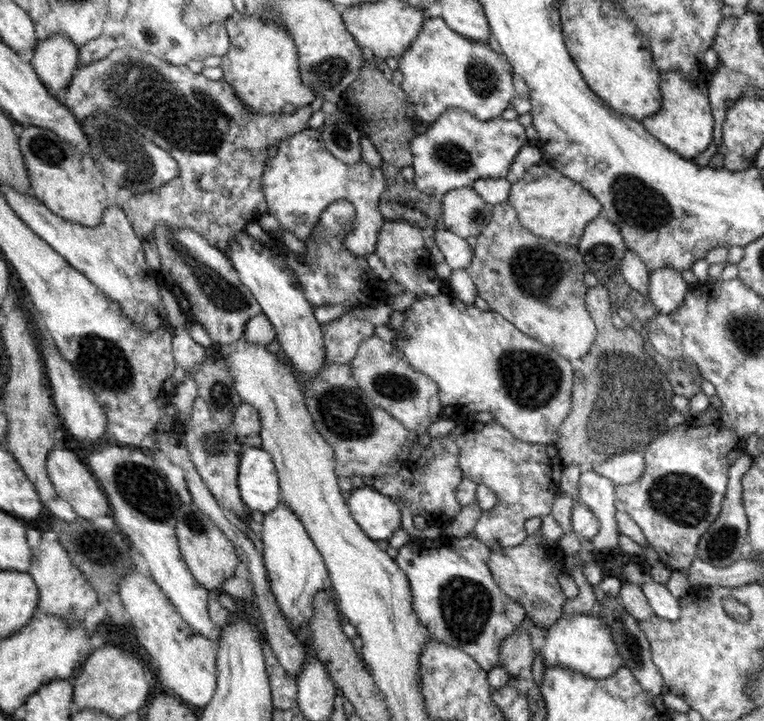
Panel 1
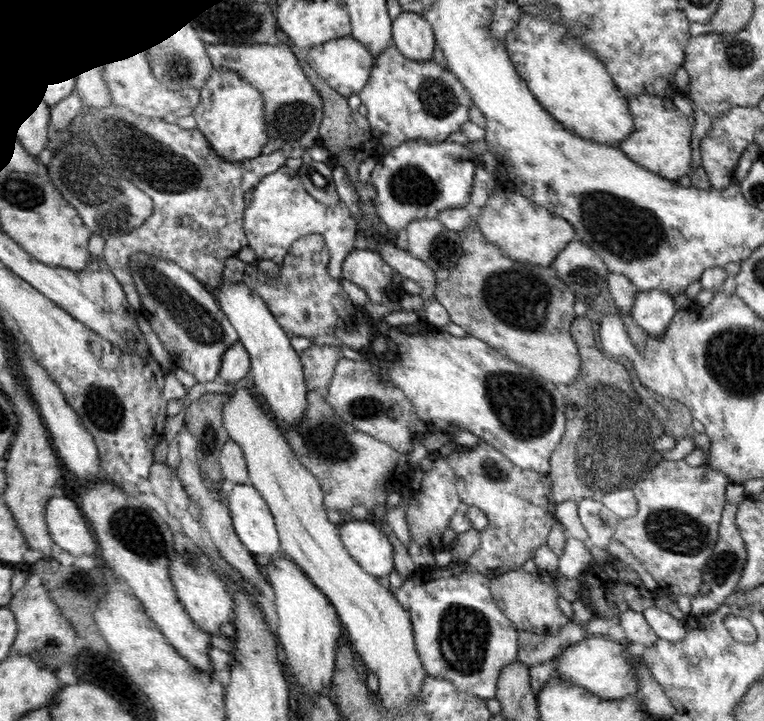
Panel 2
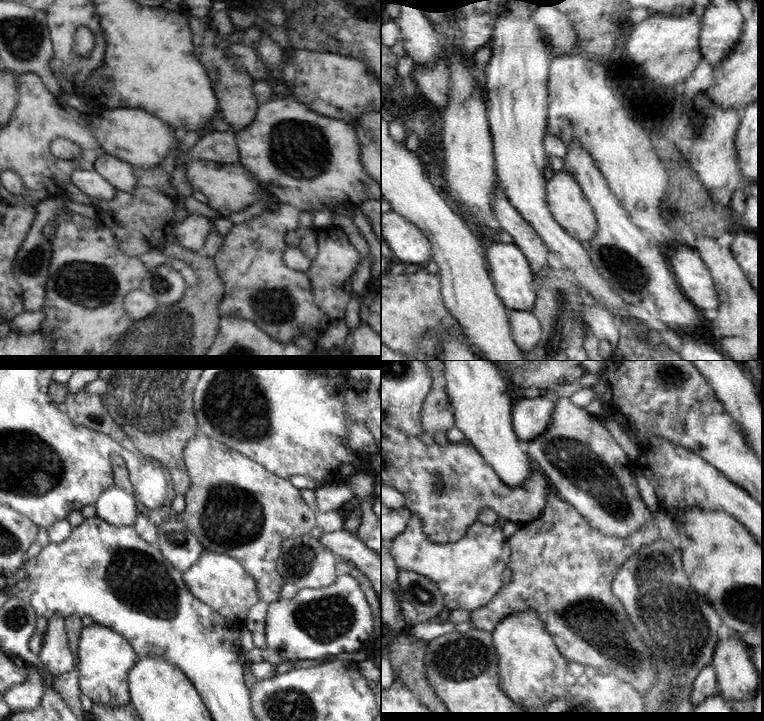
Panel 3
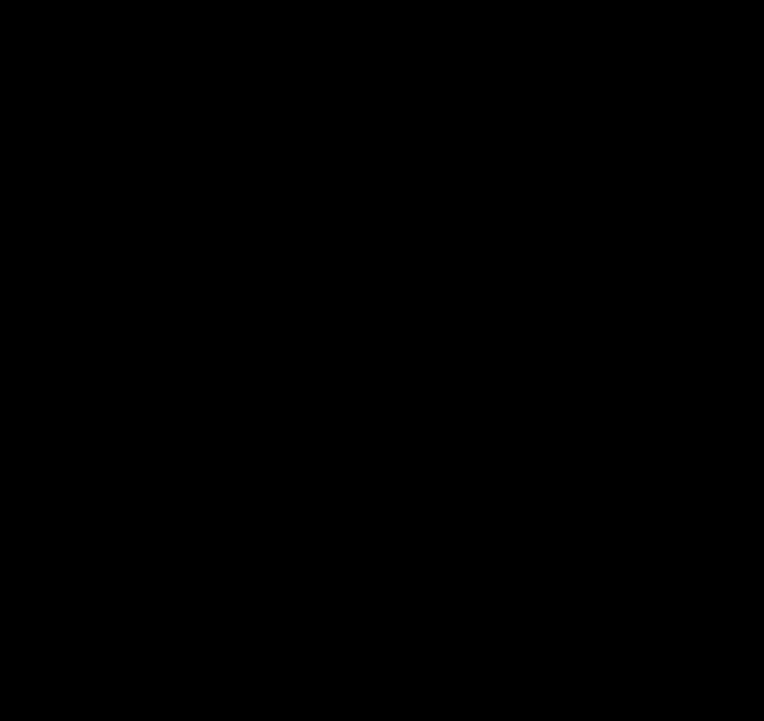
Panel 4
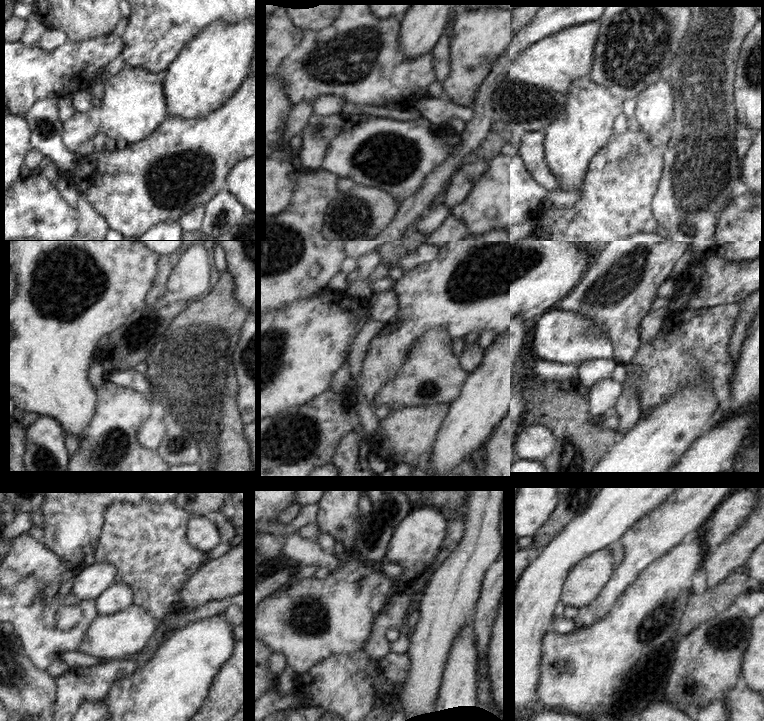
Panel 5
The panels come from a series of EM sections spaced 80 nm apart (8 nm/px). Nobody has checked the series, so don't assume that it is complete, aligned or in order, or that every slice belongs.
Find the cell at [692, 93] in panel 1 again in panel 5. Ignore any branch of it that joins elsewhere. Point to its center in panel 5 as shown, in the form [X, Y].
[133, 107]

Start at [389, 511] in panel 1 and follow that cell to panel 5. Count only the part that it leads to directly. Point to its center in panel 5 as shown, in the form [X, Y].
[417, 537]

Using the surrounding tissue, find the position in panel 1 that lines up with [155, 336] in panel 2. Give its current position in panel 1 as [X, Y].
[165, 297]

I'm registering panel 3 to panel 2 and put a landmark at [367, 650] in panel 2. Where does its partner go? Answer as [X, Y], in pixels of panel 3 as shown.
[402, 154]

